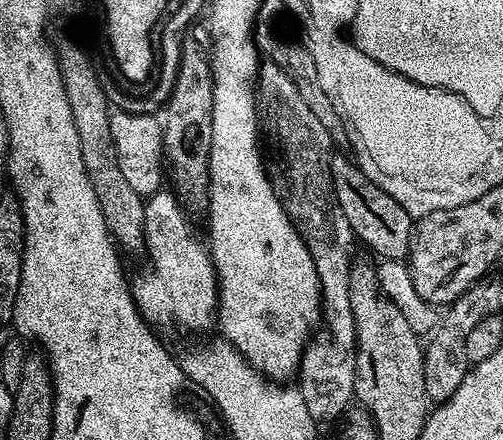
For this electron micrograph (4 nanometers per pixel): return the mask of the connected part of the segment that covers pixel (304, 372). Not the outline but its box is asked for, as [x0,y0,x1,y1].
[256,60,356,423]

